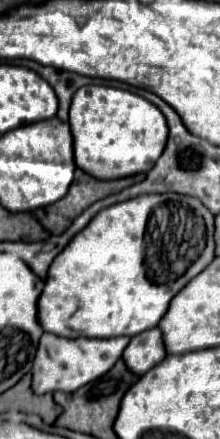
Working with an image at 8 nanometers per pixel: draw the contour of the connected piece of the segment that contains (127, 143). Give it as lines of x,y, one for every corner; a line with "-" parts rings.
82,86
72,96
70,130
74,138
74,162
98,180
118,180
148,172
166,146
166,120
148,100
112,86

